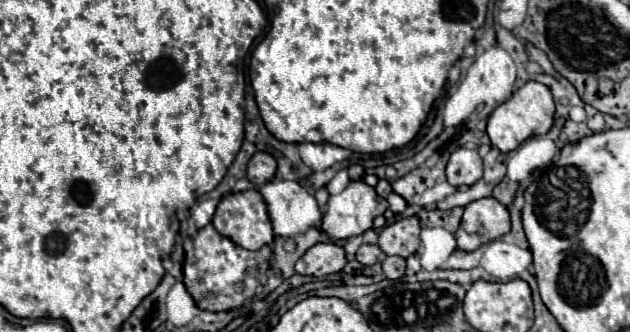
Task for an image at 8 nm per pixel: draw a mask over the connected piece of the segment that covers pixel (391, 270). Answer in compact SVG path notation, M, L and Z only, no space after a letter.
M386 256L382 262L382 270L386 274L386 278L390 280L398 280L404 276L406 270L406 260L402 256Z

